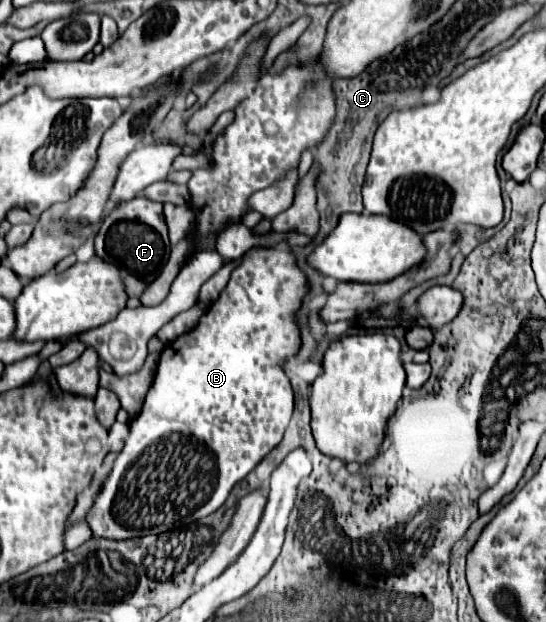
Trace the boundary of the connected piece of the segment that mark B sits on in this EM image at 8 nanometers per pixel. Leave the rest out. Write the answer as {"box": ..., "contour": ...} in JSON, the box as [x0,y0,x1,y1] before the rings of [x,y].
{"box":[85,248,307,540],"contour":[[[253,248],[243,256],[243,262],[239,264],[239,268],[235,268],[231,272],[231,280],[229,284],[223,288],[221,296],[211,304],[211,308],[207,310],[207,314],[199,320],[199,324],[179,336],[173,344],[165,346],[157,364],[157,372],[153,378],[153,384],[147,392],[145,404],[141,408],[141,412],[137,414],[137,418],[131,420],[129,424],[129,436],[125,438],[125,444],[121,448],[121,452],[117,454],[113,468],[109,472],[109,476],[103,480],[101,490],[95,494],[95,502],[91,506],[91,510],[85,516],[85,522],[91,528],[93,538],[109,538],[109,540],[127,540],[127,538],[141,538],[141,536],[149,536],[149,534],[163,534],[167,530],[177,530],[181,526],[187,526],[199,518],[205,518],[209,514],[213,514],[219,506],[223,506],[223,502],[227,500],[231,488],[243,480],[283,438],[283,432],[289,424],[291,412],[293,412],[293,390],[291,384],[287,380],[287,376],[281,370],[281,362],[289,356],[293,356],[299,346],[299,328],[293,320],[295,312],[301,306],[301,298],[307,292],[307,280],[305,274],[295,266],[295,258],[291,254],[289,248],[279,250],[279,248]]]}

